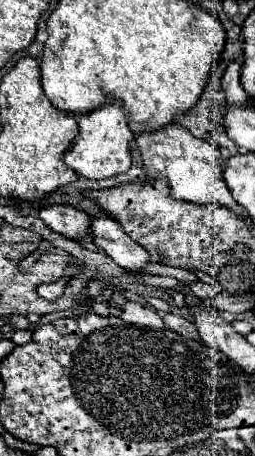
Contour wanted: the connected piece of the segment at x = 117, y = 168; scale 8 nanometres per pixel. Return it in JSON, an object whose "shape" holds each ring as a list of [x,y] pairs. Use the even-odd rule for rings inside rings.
{"shape":[[[109,104],[103,108],[93,110],[91,114],[85,114],[79,118],[79,134],[69,146],[69,150],[63,154],[63,162],[73,168],[79,176],[89,180],[105,180],[117,174],[123,174],[131,166],[129,156],[129,140],[133,138],[125,112],[121,104]]]}

